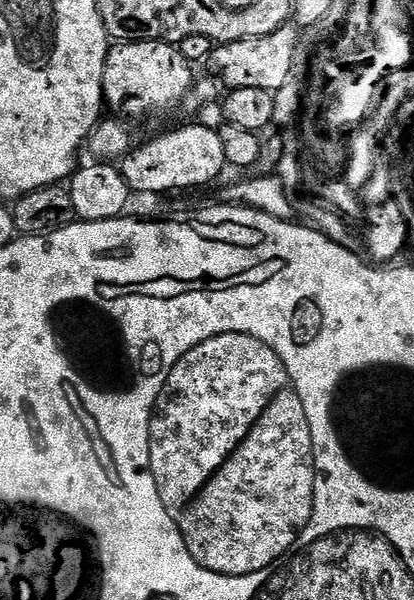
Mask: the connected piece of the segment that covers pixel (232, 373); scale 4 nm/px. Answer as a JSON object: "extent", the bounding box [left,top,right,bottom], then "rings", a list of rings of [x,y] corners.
{"extent":[150,334,288,514],"rings":[[[220,334],[200,342],[176,366],[170,368],[164,382],[164,390],[150,417],[150,473],[156,478],[156,490],[160,490],[160,502],[172,514],[185,512],[186,507],[198,497],[199,490],[224,466],[224,462],[244,442],[244,438],[256,426],[260,414],[287,387],[288,377],[284,362],[260,338],[248,334]]]}

